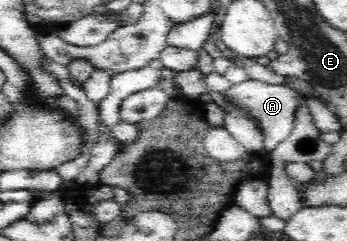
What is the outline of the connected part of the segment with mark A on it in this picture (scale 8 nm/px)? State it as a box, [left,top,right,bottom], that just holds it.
[220,79,303,153]

